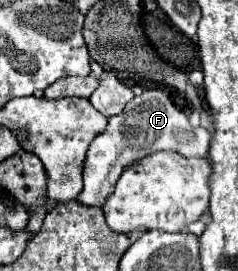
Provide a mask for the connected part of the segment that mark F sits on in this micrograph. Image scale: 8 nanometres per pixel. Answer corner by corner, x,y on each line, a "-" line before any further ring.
146,90
142,96
134,96
122,114
112,116
102,134
98,134
86,154
84,164
84,190
76,200
84,206
102,206
114,192
120,174
140,162
152,152
178,152
182,156
208,158
210,132
202,126
192,126
188,116
172,104
170,96
162,90

